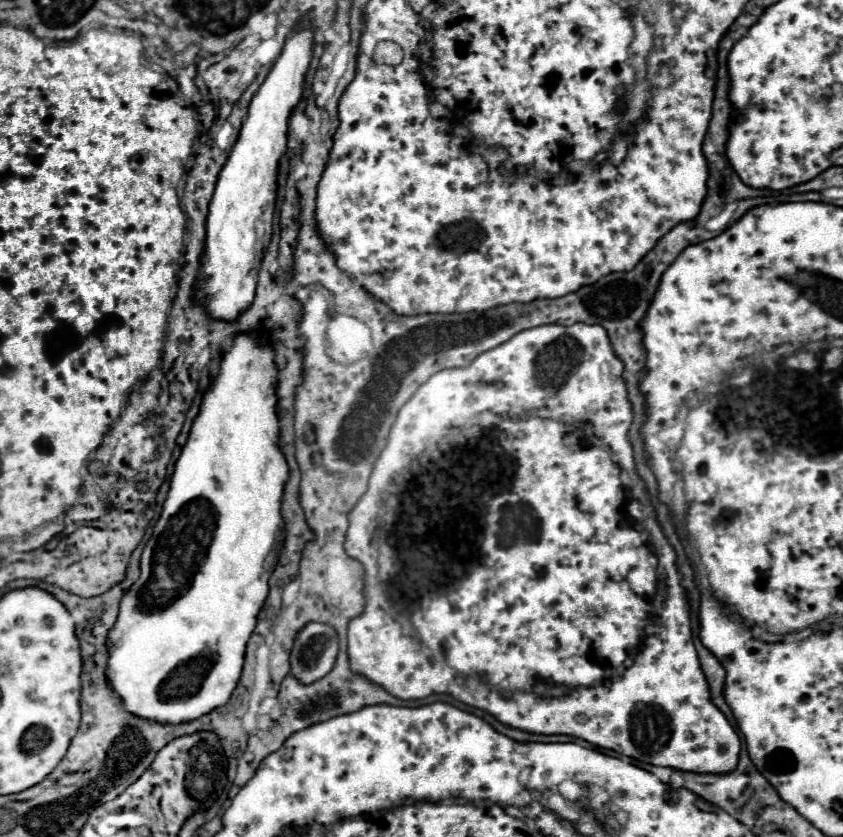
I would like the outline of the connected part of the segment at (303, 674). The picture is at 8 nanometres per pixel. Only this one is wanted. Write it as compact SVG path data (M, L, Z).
M323 622L307 624L291 650L291 674L303 684L321 680L331 672L339 650L337 630Z

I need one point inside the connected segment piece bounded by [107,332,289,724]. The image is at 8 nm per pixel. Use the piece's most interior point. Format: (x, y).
(210, 557)

